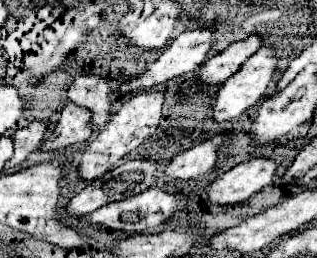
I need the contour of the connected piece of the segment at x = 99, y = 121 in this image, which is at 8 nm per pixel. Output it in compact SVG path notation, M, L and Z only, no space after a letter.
M82 75L74 79L68 89L68 99L80 107L88 107L94 113L92 123L98 127L106 125L110 119L110 107L114 103L112 95L114 89L110 85L110 79L102 75Z

